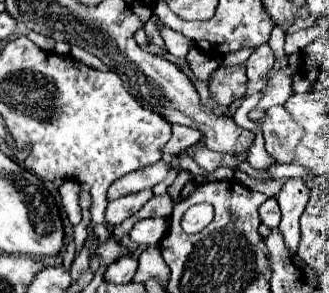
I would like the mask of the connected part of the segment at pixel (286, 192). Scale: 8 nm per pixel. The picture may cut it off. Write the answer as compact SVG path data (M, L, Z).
M288 178L286 184L282 186L280 194L276 196L278 206L282 210L282 222L280 222L280 232L284 236L284 244L286 248L294 254L298 250L298 242L300 242L300 216L306 208L308 202L308 188L304 184L304 180L300 178Z

